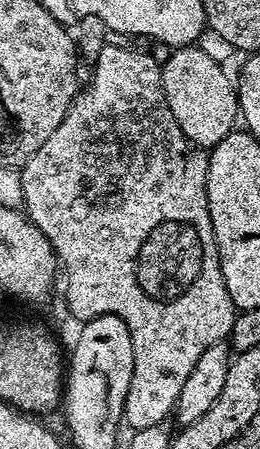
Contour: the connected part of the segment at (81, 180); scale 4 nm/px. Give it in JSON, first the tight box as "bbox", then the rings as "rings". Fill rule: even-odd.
{"bbox":[19,42,238,431],"rings":[[[111,42],[105,43],[95,53],[95,56],[96,65],[92,68],[92,77],[89,78],[88,85],[85,88],[83,85],[77,91],[76,97],[72,99],[70,110],[66,110],[66,118],[62,118],[62,122],[58,122],[58,130],[54,130],[54,134],[50,134],[50,138],[46,138],[46,142],[42,142],[42,146],[38,146],[38,150],[34,150],[32,157],[19,169],[20,181],[22,182],[22,198],[24,199],[22,208],[28,219],[32,221],[32,224],[38,226],[38,230],[42,230],[42,234],[46,234],[50,246],[56,252],[59,267],[62,269],[62,280],[64,276],[64,300],[68,303],[69,314],[76,319],[76,322],[93,320],[102,314],[114,314],[118,318],[122,318],[122,322],[126,322],[126,330],[130,330],[130,342],[134,346],[134,374],[132,375],[132,385],[126,394],[123,423],[125,425],[129,424],[129,429],[140,431],[146,429],[148,426],[163,424],[169,419],[169,416],[176,407],[178,394],[182,394],[182,386],[186,386],[186,378],[190,378],[190,370],[194,370],[194,362],[198,362],[198,358],[202,358],[206,346],[214,346],[215,344],[227,341],[231,337],[232,327],[236,321],[238,309],[234,306],[234,302],[226,290],[226,282],[222,278],[220,255],[216,249],[216,239],[214,238],[212,219],[210,218],[210,210],[208,209],[208,152],[205,149],[196,147],[195,144],[191,144],[186,138],[186,134],[182,134],[182,130],[178,126],[174,114],[170,114],[170,106],[164,97],[164,87],[162,86],[162,78],[160,77],[161,61],[159,59],[155,60],[152,56],[147,56],[144,52],[139,52],[136,48],[123,48],[122,45],[111,44]]]}

